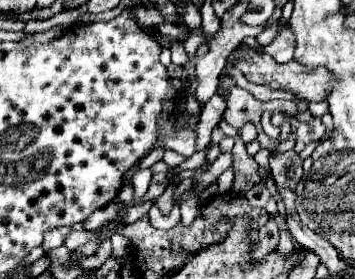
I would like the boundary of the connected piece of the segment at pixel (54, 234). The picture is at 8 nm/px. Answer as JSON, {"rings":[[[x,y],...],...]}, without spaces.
{"rings":[[[63,226],[63,228],[55,228],[55,230],[49,230],[45,232],[45,240],[43,240],[43,248],[45,250],[51,250],[51,248],[57,248],[65,242],[65,238],[71,234],[73,228],[69,226]]]}

